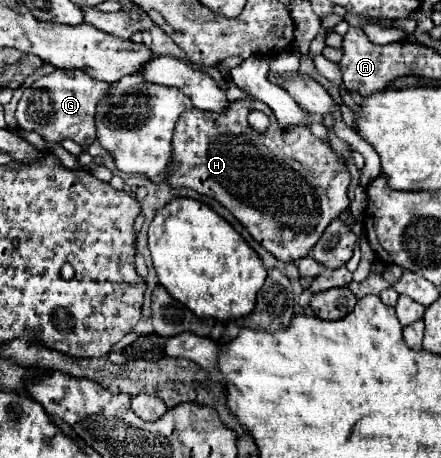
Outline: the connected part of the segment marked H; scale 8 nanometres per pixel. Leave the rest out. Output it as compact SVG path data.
M252 98L234 100L234 102L230 102L228 108L224 108L222 112L208 112L208 110L200 110L200 108L192 108L192 110L188 110L188 112L184 112L184 114L178 118L176 128L174 128L172 160L170 160L168 170L166 170L166 172L168 172L166 184L172 186L172 188L192 188L192 190L196 190L198 194L204 194L204 196L210 196L210 198L218 200L218 202L220 202L222 206L226 206L226 208L234 214L234 218L252 234L252 238L254 238L258 244L262 244L270 254L274 254L274 256L276 256L278 260L282 260L282 262L296 262L296 260L308 256L308 252L310 252L312 246L320 240L320 236L324 234L324 230L328 228L328 224L330 224L332 220L340 218L340 214L342 214L344 210L348 210L348 206L350 206L350 198L348 198L348 176L342 178L342 182L334 182L334 180L332 180L332 182L328 182L326 186L320 186L320 182L316 180L316 172L310 170L310 168L306 168L302 162L292 160L292 158L276 158L276 156L272 156L272 154L268 152L268 148L264 146L264 134L258 134L258 132L252 130L248 124L244 124L246 112L248 112L250 108L258 108L258 110L262 110L262 112L266 112L266 114L270 116L270 120L272 120L272 116L274 116L274 112L272 112L268 106L264 106L264 102L252 100Z

